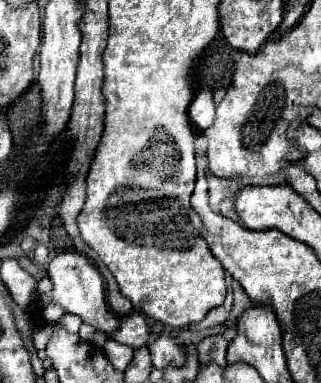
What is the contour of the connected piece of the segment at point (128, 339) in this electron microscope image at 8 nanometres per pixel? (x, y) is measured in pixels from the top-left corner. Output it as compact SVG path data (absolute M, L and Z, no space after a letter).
M133 313L133 315L123 317L119 331L113 335L113 339L117 343L129 345L133 349L137 349L141 345L147 345L147 337L149 337L147 323L145 323L143 315L139 315L139 313Z

